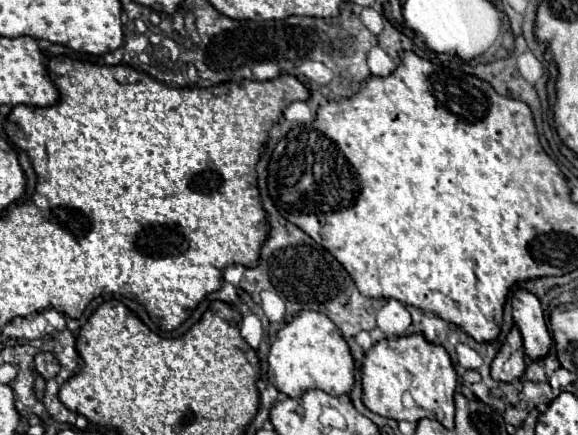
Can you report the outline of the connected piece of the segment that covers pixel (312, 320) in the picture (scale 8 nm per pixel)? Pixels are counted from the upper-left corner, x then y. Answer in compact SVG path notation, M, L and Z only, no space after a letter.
M302 311L298 315L294 315L294 319L290 323L286 323L286 327L282 327L272 343L270 349L270 357L268 357L268 377L272 381L272 385L288 395L288 397L302 397L308 389L322 389L328 395L344 395L350 393L354 389L354 357L350 353L350 347L346 343L346 339L342 337L340 329L324 315L318 311Z

